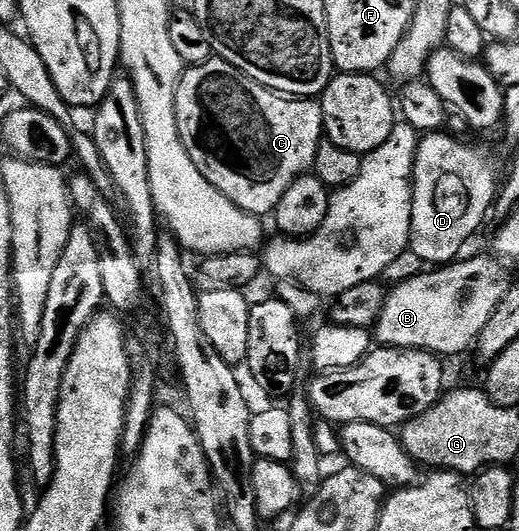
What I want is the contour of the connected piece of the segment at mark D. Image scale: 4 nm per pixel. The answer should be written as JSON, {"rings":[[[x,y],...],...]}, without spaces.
{"rings":[[[447,131],[428,133],[420,140],[415,156],[413,178],[413,215],[411,216],[410,249],[431,267],[442,267],[458,258],[467,240],[478,231],[492,212],[495,198],[501,188],[501,177],[495,174],[491,161],[479,149],[466,145],[467,141]]]}

